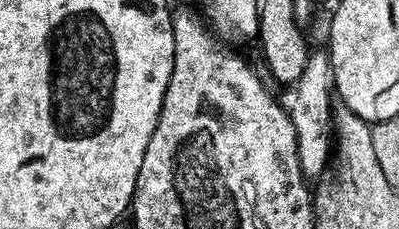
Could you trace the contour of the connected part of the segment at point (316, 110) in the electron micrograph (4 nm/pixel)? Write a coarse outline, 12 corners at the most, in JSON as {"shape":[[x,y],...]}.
{"shape":[[327,50],[307,54],[290,120],[302,174],[332,155],[333,67]]}

